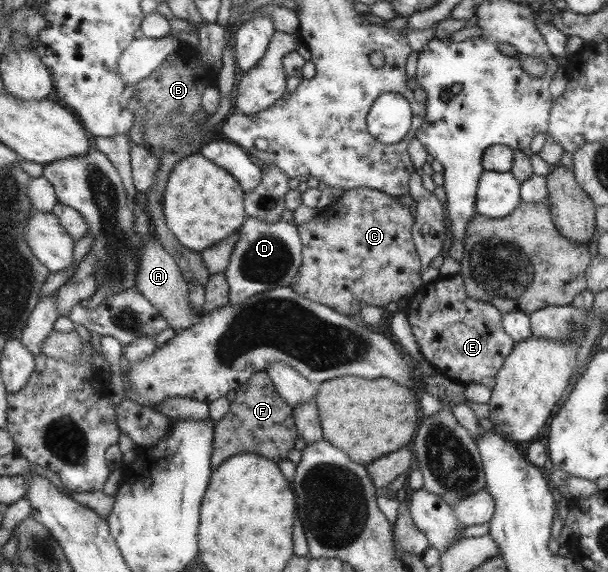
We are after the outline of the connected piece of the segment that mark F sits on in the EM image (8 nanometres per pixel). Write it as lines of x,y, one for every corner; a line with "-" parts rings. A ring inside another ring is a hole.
256,371
235,392
228,412
214,422
213,449
210,457
211,471
214,471
224,459
251,453
273,460
275,463
287,460
287,451
293,447
298,436
292,415
292,407
279,397
271,380
264,371

